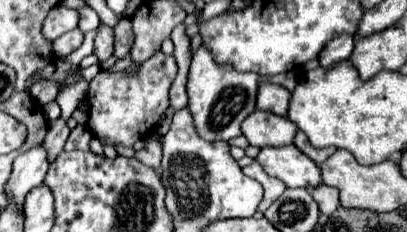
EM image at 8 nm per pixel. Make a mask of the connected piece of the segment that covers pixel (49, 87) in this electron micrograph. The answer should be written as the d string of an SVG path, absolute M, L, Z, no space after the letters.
M45 80L39 84L33 84L33 88L29 90L31 96L35 96L35 100L43 106L47 102L53 102L57 98L57 82L53 80Z

